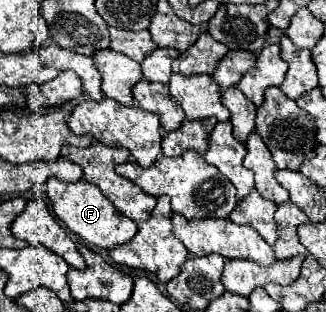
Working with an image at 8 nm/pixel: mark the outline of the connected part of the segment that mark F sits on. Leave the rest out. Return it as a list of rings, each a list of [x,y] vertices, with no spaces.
[[[50,178],[48,180],[48,198],[52,202],[52,210],[58,216],[58,220],[62,220],[68,230],[72,230],[74,234],[78,234],[80,238],[84,238],[86,242],[90,242],[94,246],[114,248],[114,246],[130,242],[136,236],[138,224],[134,220],[126,218],[124,214],[116,212],[114,206],[108,202],[108,198],[104,198],[102,190],[94,184],[88,184],[86,180],[80,180],[76,184],[66,184],[56,178]]]

